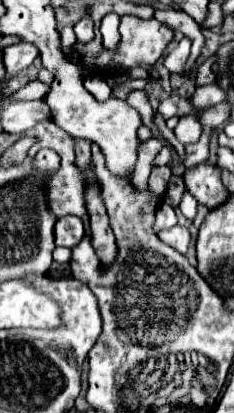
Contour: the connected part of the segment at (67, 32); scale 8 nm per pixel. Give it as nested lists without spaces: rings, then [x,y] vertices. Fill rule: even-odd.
[[[68,24],[68,26],[64,26],[64,28],[60,30],[60,48],[62,48],[62,52],[64,52],[64,56],[66,56],[68,62],[74,62],[74,60],[72,60],[72,54],[70,54],[74,42],[76,42],[74,24]]]

